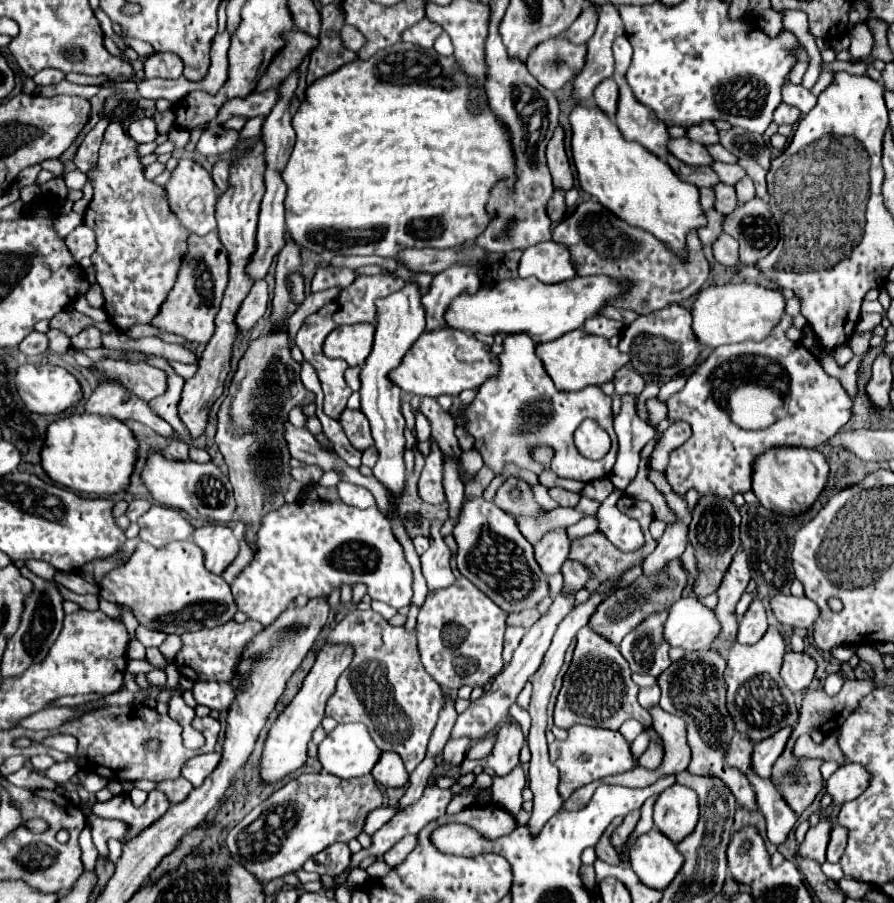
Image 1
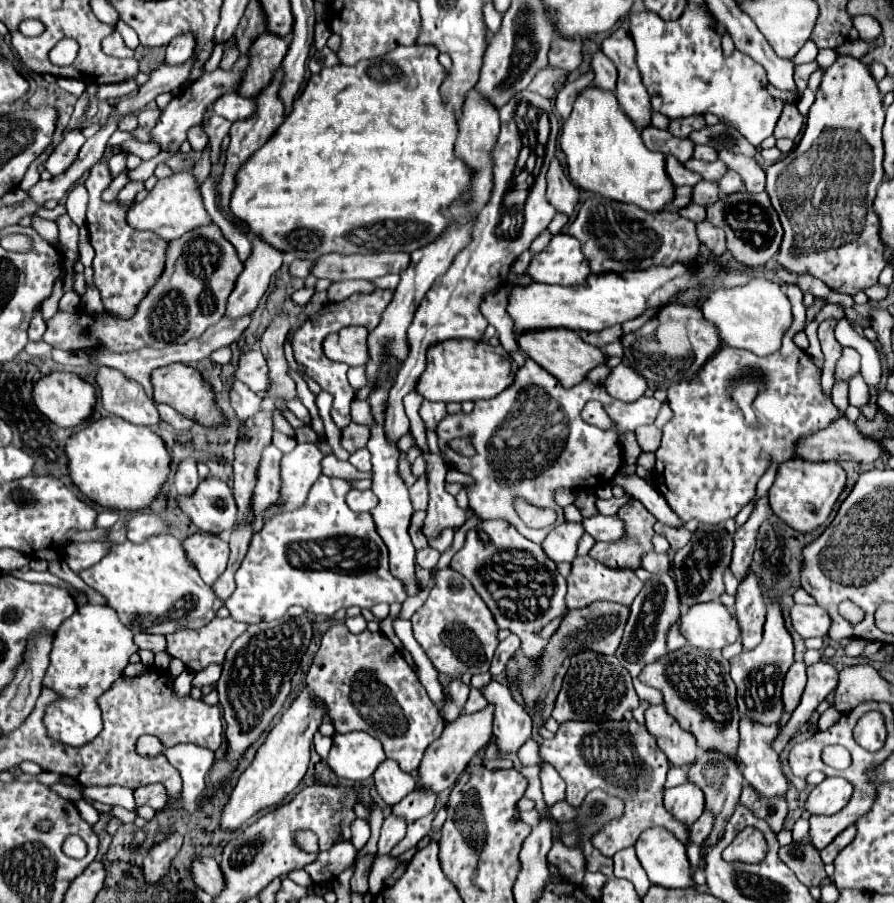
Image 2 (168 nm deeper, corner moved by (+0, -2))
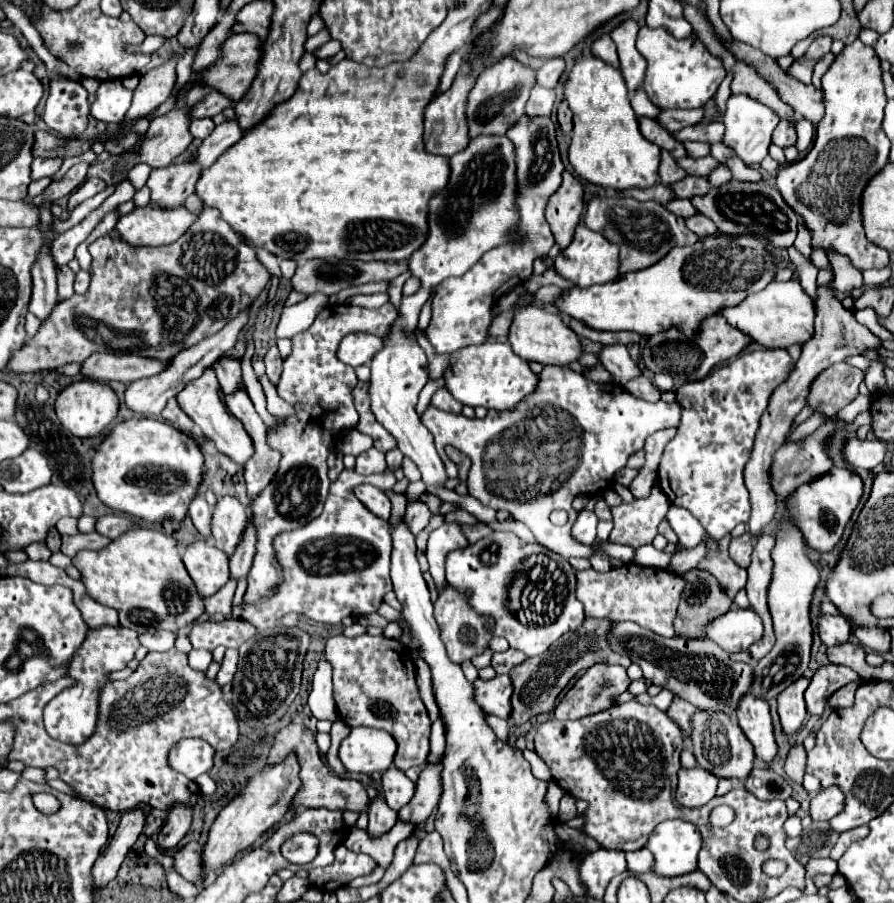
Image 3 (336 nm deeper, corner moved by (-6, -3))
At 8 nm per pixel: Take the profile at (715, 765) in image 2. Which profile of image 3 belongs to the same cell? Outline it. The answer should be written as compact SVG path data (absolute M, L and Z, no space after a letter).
M697 711L695 719L693 719L691 741L693 741L693 755L699 763L699 767L703 767L705 771L713 773L719 779L745 781L745 777L753 769L755 755L751 751L751 743L747 743L747 737L743 735L743 731L739 731L737 723L733 719L727 719L727 715L723 715L723 713L705 715L703 711Z

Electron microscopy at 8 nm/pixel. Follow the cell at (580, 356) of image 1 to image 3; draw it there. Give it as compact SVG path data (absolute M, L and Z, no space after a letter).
M533 305L521 307L515 311L515 317L509 329L509 343L519 357L523 357L525 361L537 361L541 365L567 367L573 361L579 361L583 353L579 337L555 311L545 307L533 307Z

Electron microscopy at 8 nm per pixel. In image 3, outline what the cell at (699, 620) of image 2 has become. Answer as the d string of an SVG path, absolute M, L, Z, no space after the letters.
M731 609L725 615L713 619L711 623L705 625L705 637L715 641L723 651L727 653L737 653L737 651L747 651L755 641L759 641L763 635L763 623L757 613L751 609Z

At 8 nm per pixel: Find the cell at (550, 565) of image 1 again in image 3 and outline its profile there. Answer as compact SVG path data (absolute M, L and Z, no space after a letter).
M581 511L573 529L571 529L571 535L573 535L575 541L579 541L583 545L591 545L595 541L595 527L597 527L595 513Z

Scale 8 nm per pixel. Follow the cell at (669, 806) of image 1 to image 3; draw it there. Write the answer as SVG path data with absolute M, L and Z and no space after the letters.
M679 769L679 787L675 791L675 799L689 809L697 809L707 805L717 791L717 779L709 771L695 769Z

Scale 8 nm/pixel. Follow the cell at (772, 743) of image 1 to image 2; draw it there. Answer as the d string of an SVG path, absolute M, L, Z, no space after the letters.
M823 660L819 664L813 664L813 666L807 668L807 686L805 686L805 692L803 692L803 700L795 708L795 712L789 718L789 722L781 728L779 736L773 742L773 748L777 752L781 752L787 746L787 742L793 738L793 734L803 724L809 722L811 714L821 704L821 700L825 700L827 694L837 688L837 680L839 680L839 672L827 660Z

